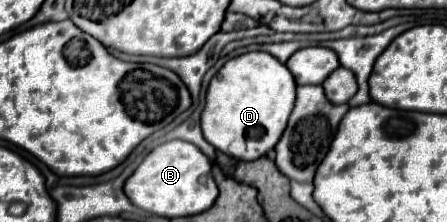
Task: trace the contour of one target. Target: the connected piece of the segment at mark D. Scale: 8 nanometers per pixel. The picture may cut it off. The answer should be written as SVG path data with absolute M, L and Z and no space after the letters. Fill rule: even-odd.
M247 52L223 64L213 76L201 112L205 140L227 156L255 160L265 156L281 138L295 104L293 74L267 52Z

